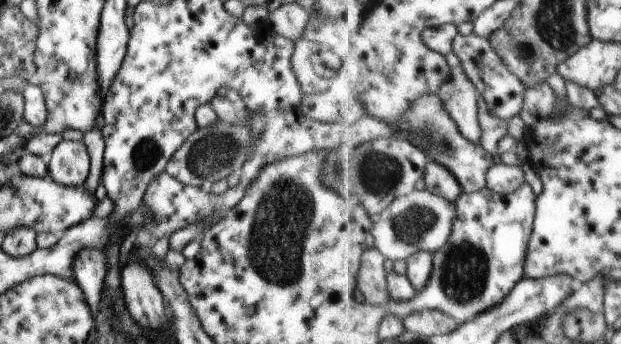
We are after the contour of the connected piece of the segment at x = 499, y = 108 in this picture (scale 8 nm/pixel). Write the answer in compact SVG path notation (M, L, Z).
M458 34L453 43L454 54L458 56L466 75L475 83L489 108L493 108L494 116L509 120L520 114L524 105L527 86L505 64L505 60L494 49L488 39L477 36Z

